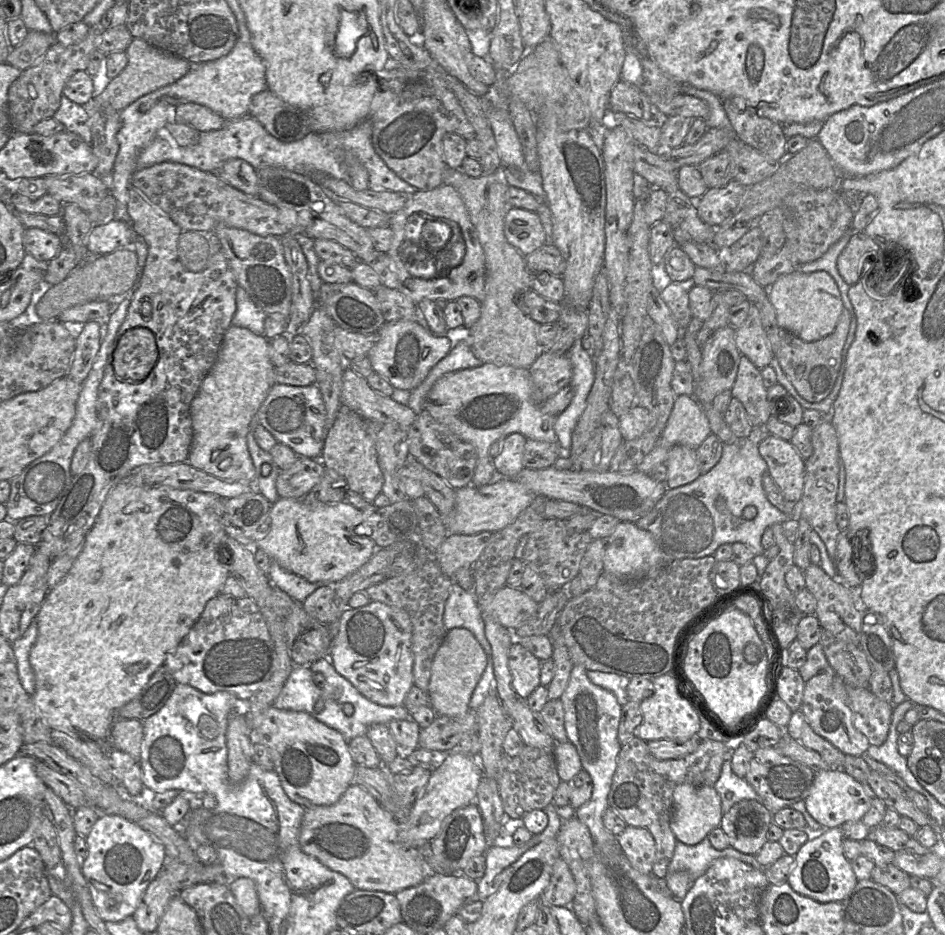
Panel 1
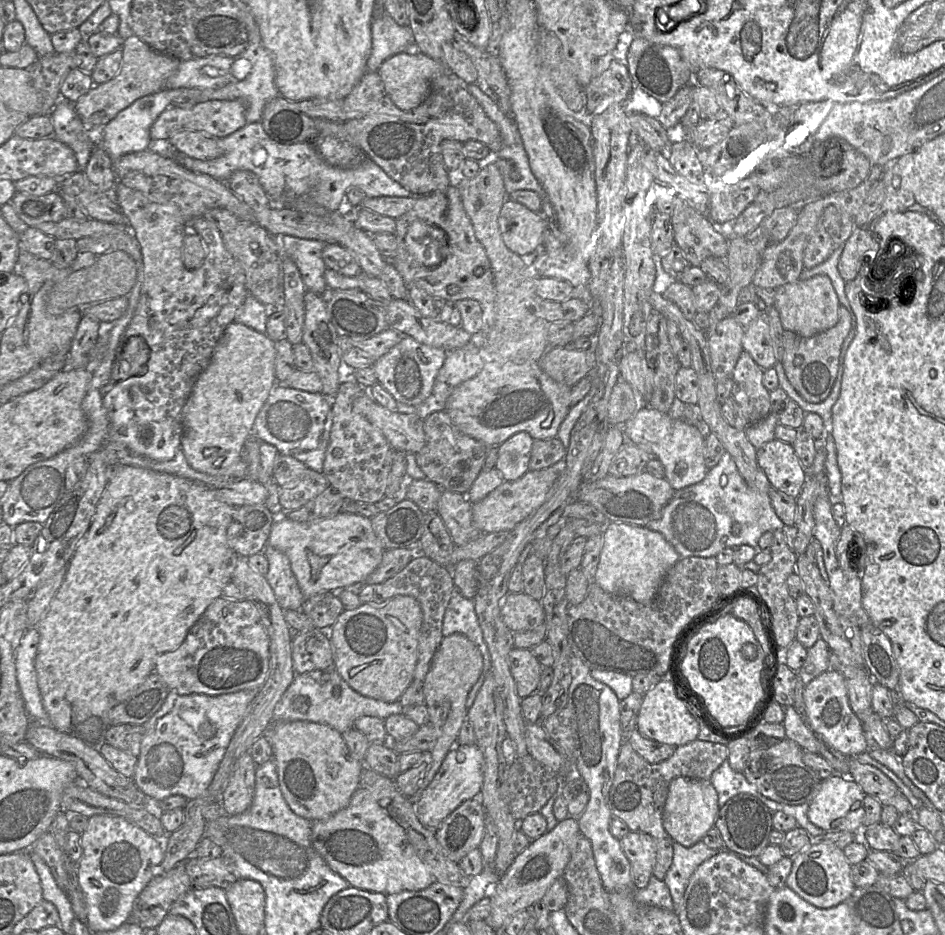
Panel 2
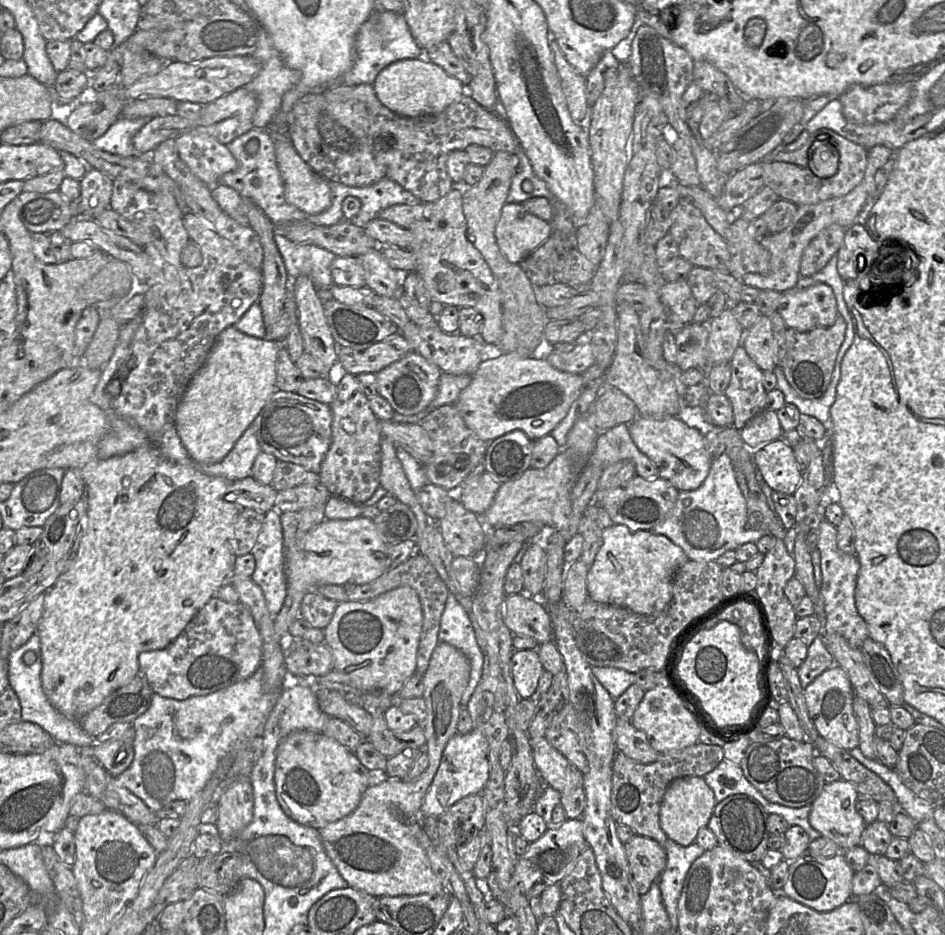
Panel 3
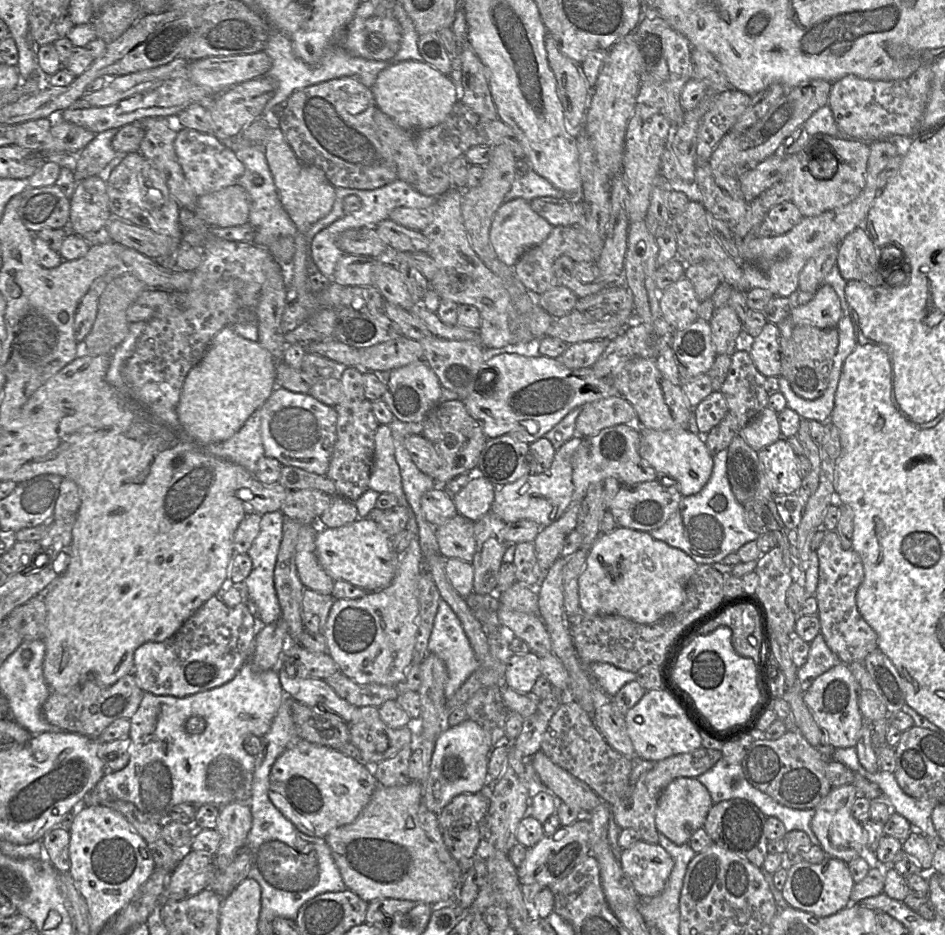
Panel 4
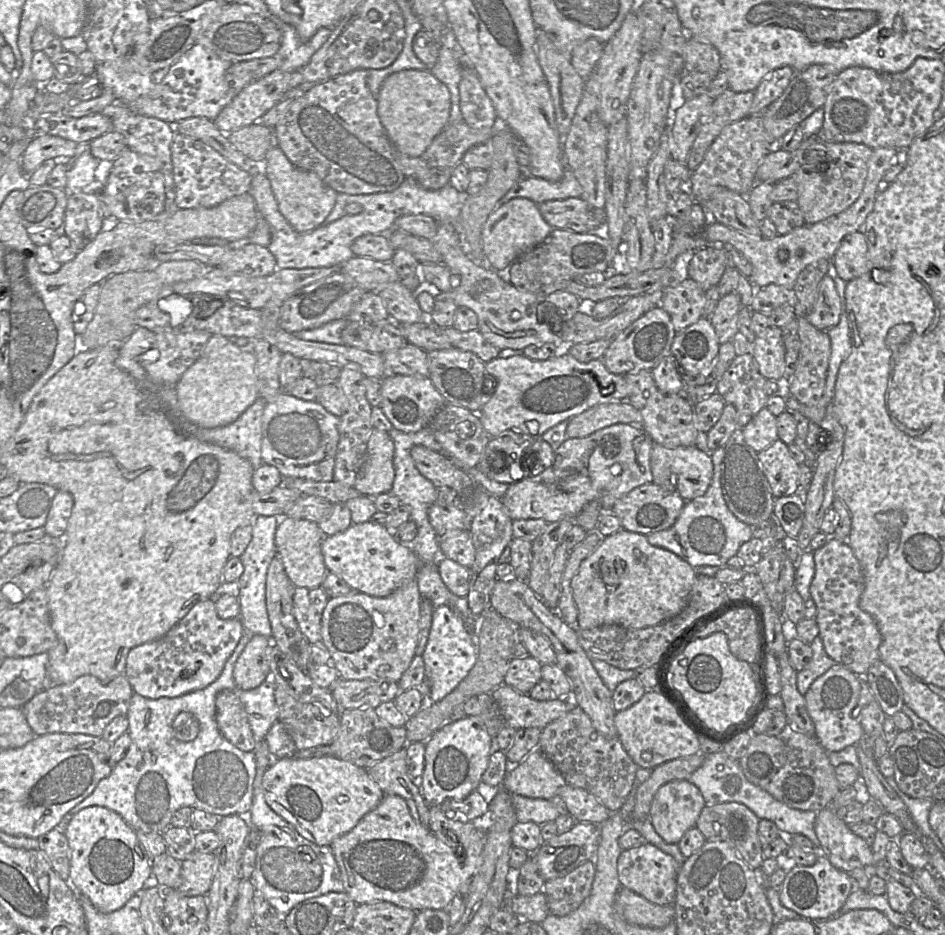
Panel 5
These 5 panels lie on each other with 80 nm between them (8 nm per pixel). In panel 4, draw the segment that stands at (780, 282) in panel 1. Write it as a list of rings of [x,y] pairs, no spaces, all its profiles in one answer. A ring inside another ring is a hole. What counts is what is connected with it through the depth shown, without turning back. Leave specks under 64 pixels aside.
[[[822,284],[808,303],[794,307],[790,314],[795,325],[811,325],[819,329],[836,327],[840,317],[839,297],[827,284]]]

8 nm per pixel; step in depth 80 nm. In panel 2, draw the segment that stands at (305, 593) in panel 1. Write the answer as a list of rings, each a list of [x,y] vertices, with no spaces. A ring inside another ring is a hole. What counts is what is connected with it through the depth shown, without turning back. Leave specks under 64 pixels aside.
[[[269,545],[265,546],[262,553],[269,564],[265,578],[280,607],[283,610],[301,610],[306,599],[291,570],[287,556]]]

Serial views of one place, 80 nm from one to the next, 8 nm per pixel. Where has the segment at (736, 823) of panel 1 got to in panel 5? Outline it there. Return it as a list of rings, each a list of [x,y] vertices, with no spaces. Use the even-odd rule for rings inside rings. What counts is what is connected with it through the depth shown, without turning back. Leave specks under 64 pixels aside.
[[[737,802],[706,805],[696,822],[696,828],[703,834],[706,841],[723,841],[733,846],[745,863],[754,869],[762,867],[764,860],[763,846],[758,837],[760,819],[745,805]]]

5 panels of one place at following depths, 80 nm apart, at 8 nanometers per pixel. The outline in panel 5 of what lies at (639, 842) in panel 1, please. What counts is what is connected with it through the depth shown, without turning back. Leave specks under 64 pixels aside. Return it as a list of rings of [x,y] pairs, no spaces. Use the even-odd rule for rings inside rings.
[[[650,843],[622,850],[618,858],[618,878],[621,886],[658,905],[674,905],[678,864],[675,859]]]

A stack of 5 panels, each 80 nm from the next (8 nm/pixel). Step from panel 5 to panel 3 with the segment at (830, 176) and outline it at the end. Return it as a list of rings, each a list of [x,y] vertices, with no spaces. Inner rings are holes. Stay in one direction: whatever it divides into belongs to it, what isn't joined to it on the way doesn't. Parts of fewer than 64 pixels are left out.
[[[821,128],[810,133],[806,143],[794,151],[777,149],[766,155],[761,161],[765,171],[765,186],[772,188],[780,199],[789,200],[796,205],[815,204],[824,200],[848,194],[862,181],[867,167],[868,150],[831,129]],[[817,138],[827,139],[838,151],[839,165],[837,172],[828,178],[816,176],[808,162],[808,150]]]

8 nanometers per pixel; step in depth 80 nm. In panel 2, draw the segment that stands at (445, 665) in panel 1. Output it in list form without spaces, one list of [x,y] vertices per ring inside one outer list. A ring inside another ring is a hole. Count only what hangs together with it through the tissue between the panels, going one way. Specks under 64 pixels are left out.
[[[454,633],[444,637],[436,650],[430,669],[424,679],[425,704],[428,707],[430,724],[437,730],[437,741],[431,749],[432,762],[420,783],[420,793],[431,783],[447,753],[456,745],[460,728],[467,717],[468,694],[483,671],[483,656],[464,634]]]

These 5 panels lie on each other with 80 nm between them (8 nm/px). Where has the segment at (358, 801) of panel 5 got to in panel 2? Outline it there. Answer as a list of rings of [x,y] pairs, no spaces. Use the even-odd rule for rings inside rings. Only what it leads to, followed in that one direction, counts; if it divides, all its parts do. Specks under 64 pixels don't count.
[[[297,720],[274,723],[264,735],[273,748],[280,789],[295,814],[312,822],[326,819],[345,808],[361,786],[364,763],[351,753],[338,730]]]

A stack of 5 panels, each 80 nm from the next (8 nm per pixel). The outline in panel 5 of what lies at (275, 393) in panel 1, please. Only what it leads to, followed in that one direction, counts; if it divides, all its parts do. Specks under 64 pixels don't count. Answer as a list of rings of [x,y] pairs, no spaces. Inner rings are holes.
[[[282,390],[276,399],[273,402],[266,403],[264,408],[262,416],[262,463],[275,466],[282,477],[332,481],[339,443],[339,419],[317,401],[302,400]]]

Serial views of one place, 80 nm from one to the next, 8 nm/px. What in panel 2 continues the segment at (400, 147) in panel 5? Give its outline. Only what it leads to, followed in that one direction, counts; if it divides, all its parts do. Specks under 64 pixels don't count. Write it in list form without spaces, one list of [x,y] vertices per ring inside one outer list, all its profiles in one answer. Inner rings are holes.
[[[403,52],[385,60],[379,70],[385,91],[392,102],[401,110],[408,111],[418,107],[429,95],[433,87],[467,88],[467,84],[452,73],[442,61],[416,52]]]

